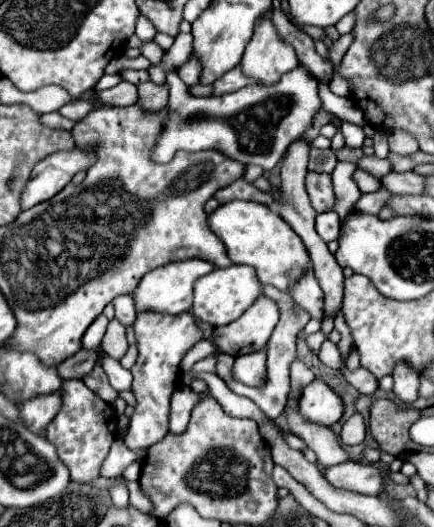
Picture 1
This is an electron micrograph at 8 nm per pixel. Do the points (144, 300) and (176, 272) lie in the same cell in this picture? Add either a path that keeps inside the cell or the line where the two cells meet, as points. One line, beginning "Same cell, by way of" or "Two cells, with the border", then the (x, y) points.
Same cell, by way of (159, 286)

